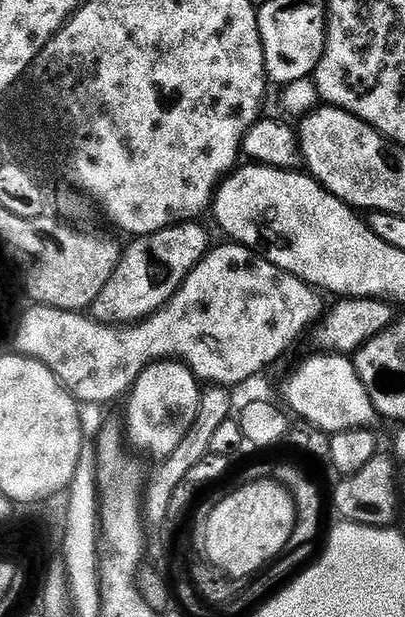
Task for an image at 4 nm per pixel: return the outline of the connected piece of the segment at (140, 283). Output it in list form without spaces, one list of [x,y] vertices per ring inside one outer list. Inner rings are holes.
[[[199,222],[170,224],[148,236],[132,239],[130,243],[128,248],[126,245],[122,249],[118,266],[109,282],[105,282],[105,290],[101,290],[91,304],[89,315],[92,320],[116,326],[146,320],[174,296],[187,273],[194,270],[209,251]]]

